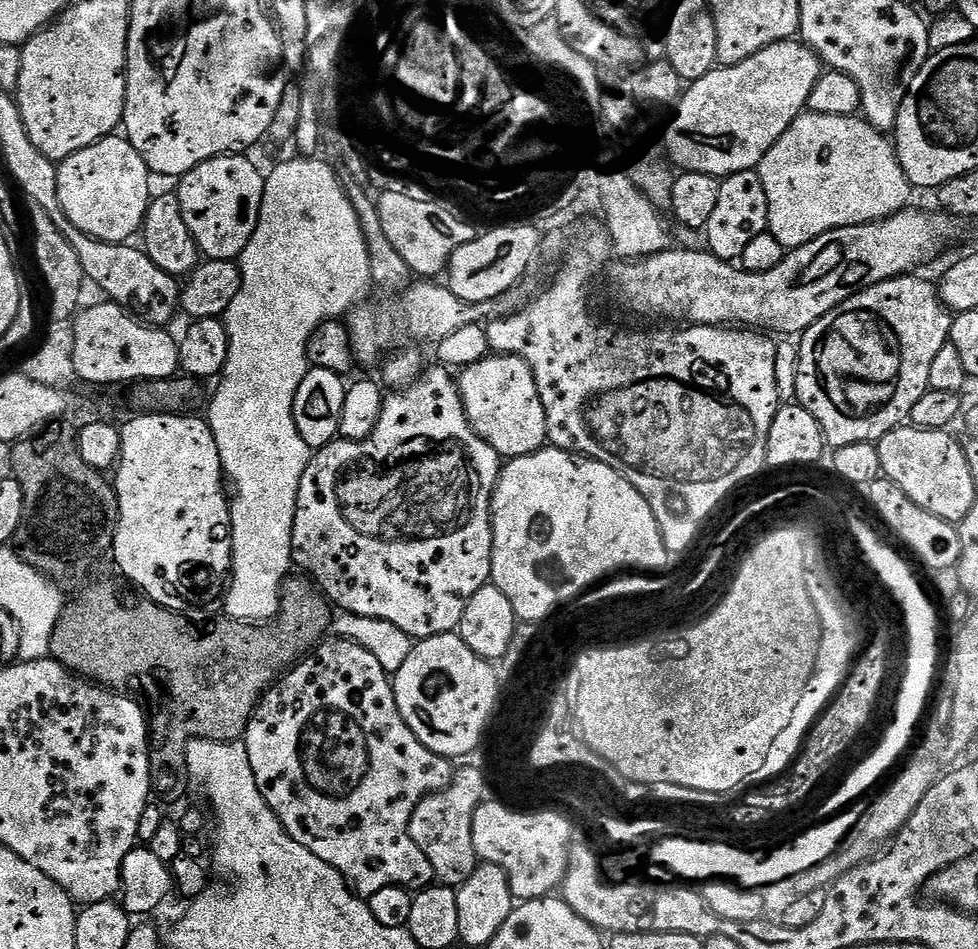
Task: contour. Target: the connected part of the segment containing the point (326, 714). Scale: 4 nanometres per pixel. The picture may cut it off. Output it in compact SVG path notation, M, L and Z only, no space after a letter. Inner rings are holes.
M328 638L317 644L303 660L289 668L264 693L260 703L256 705L256 711L252 713L242 742L248 751L250 770L254 770L258 790L262 794L262 798L266 798L270 810L274 810L274 814L280 819L285 830L292 835L294 842L306 846L306 850L310 850L310 854L318 854L318 858L322 858L322 862L334 866L334 870L338 870L344 876L349 888L357 896L367 898L378 894L378 890L387 888L407 888L409 892L415 894L423 892L425 888L433 887L436 875L426 854L422 854L422 850L418 850L414 838L410 838L410 818L420 800L429 796L431 792L442 791L449 784L454 775L454 764L449 757L439 756L426 750L426 746L422 746L422 742L418 742L418 738L412 733L410 726L406 726L406 722L398 710L398 702L394 698L389 673L384 672L382 666L378 666L378 658L374 658L374 654L370 654L370 650L358 646L353 640L343 638Z

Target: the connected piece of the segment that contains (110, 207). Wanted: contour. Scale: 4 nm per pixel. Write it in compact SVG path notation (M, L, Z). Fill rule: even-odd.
M123 135L104 136L98 142L70 154L59 161L58 202L74 226L103 243L122 244L144 226L144 215L154 189L142 154Z

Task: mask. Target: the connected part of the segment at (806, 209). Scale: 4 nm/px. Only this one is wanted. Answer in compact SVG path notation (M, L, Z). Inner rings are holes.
M805 111L788 127L786 134L782 134L782 138L778 138L778 142L774 142L774 146L770 146L770 150L762 158L758 171L762 178L762 186L766 186L768 231L772 233L774 238L778 238L778 242L782 242L782 246L786 250L801 248L806 242L810 242L835 228L854 226L855 224L869 224L875 220L885 220L888 216L894 215L895 212L901 212L903 208L909 207L911 200L908 199L914 195L913 186L906 178L906 174L896 157L893 141L859 115L839 116L838 114L818 114L817 112Z

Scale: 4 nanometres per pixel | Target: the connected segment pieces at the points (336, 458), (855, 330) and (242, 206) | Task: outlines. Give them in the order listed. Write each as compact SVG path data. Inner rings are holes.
M429 367L408 387L385 395L378 426L374 426L365 440L337 438L309 459L302 474L292 527L293 565L301 573L311 577L341 613L385 620L398 626L398 630L402 630L416 642L438 634L456 632L462 622L462 610L466 610L468 599L478 594L478 590L482 590L482 586L492 579L492 491L496 489L502 467L502 457L496 453L494 446L487 444L472 429L460 397L460 385L453 373L447 367L435 367Z
M905 274L854 292L850 299L827 312L822 318L818 318L818 322L814 322L814 326L810 326L804 331L798 340L800 361L796 379L796 400L806 410L810 410L810 414L814 414L814 418L818 418L818 426L822 426L824 439L833 449L854 446L854 442L866 442L867 444L879 442L887 432L901 427L911 417L914 402L918 402L918 398L922 398L922 394L929 389L930 366L934 363L934 357L938 354L938 350L942 350L942 346L946 346L950 342L948 335L952 329L952 317L953 313L940 299L940 289L933 281L931 284L930 281L923 280L920 274Z
M244 154L215 156L179 177L178 195L182 218L194 234L201 253L209 260L235 261L246 250L254 234L252 210L262 210L265 173L259 172Z

